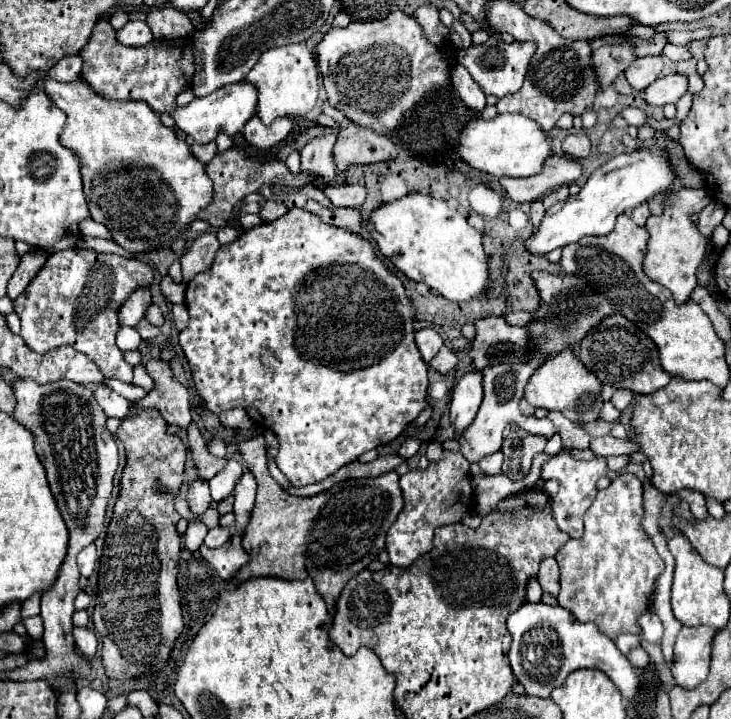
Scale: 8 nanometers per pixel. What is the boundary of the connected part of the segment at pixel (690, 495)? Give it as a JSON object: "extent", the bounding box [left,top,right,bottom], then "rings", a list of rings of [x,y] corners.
{"extent":[677,488,707,520],"rings":[[[685,488],[681,492],[677,492],[677,496],[681,500],[687,500],[691,506],[693,516],[697,516],[699,520],[703,520],[707,516],[707,508],[705,508],[705,496],[701,496],[701,492],[693,492],[691,488]]]}

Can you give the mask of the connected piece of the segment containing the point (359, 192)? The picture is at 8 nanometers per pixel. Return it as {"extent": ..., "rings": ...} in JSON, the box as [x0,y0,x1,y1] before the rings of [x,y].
{"extent":[323,184,365,208],"rings":[[[335,184],[323,190],[325,196],[335,204],[343,208],[361,208],[365,200],[365,186],[359,184]]]}

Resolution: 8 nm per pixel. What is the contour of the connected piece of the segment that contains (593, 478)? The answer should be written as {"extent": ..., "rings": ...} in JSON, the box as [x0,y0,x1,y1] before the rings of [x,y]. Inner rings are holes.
{"extent":[543,450,609,538],"rings":[[[561,450],[559,454],[551,456],[543,464],[543,478],[545,480],[557,480],[559,482],[559,492],[551,498],[551,510],[557,526],[567,532],[571,538],[581,538],[583,536],[583,514],[595,500],[595,484],[601,476],[609,474],[607,460],[603,456],[595,456],[591,460],[577,460],[569,454],[569,450]]]}

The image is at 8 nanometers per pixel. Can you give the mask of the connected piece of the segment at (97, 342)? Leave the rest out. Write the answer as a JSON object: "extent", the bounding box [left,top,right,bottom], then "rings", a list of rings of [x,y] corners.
{"extent":[13,248,153,382],"rings":[[[83,248],[61,250],[49,256],[45,266],[25,288],[25,294],[13,300],[13,308],[21,318],[21,338],[39,354],[57,346],[71,346],[89,356],[103,376],[131,382],[133,368],[123,360],[115,344],[115,334],[119,330],[117,312],[137,288],[151,286],[153,276],[153,268],[137,258],[97,254]]]}

